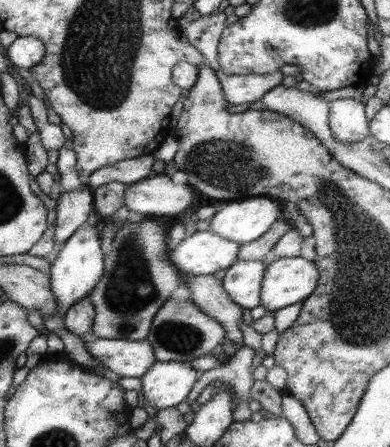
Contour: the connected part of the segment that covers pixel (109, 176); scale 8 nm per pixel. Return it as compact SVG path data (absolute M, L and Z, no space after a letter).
M144 154L134 159L122 160L112 167L102 167L86 178L85 182L92 189L110 182L134 184L152 176L151 169L155 163L152 154Z

